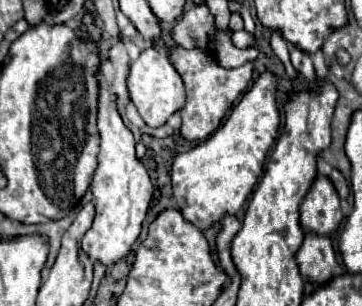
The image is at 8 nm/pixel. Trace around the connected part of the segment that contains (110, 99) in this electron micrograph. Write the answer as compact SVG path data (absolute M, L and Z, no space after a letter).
M99 56L99 68L95 76L99 82L97 130L101 136L101 152L99 152L99 166L91 178L91 192L97 214L93 226L87 230L87 234L81 240L81 248L89 254L91 260L97 260L101 264L115 264L129 254L131 246L141 234L141 224L147 216L153 198L153 184L145 166L135 156L135 138L117 110L117 96L109 92L101 64L103 58Z

